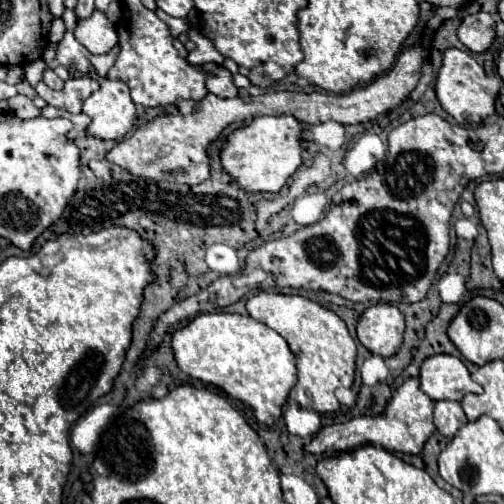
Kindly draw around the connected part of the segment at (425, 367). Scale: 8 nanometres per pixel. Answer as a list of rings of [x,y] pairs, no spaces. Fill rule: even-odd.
[[[450,354],[430,356],[420,368],[420,388],[428,398],[436,400],[462,400],[464,394],[480,394],[482,388],[470,378],[468,368],[460,358]]]

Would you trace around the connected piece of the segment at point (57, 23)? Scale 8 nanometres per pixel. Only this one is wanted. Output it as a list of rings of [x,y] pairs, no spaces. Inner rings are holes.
[[[54,18],[52,20],[52,28],[50,28],[50,36],[48,36],[48,40],[50,42],[60,42],[62,40],[62,36],[64,36],[64,32],[66,32],[66,26],[64,26],[64,20],[62,18]]]

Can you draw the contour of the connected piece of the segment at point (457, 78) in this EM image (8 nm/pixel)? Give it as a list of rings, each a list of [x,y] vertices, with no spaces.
[[[450,48],[444,52],[442,68],[436,78],[436,96],[442,104],[442,108],[458,122],[458,124],[480,124],[484,118],[492,116],[496,94],[492,94],[488,88],[480,84],[480,78],[484,78],[484,68],[468,54],[458,48]]]

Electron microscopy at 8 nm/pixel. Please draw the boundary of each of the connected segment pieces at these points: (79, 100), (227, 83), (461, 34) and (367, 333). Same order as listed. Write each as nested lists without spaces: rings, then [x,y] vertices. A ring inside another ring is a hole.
[[[70,78],[64,84],[64,90],[60,90],[60,92],[48,88],[44,82],[40,82],[36,86],[38,96],[44,98],[50,106],[60,108],[60,110],[68,110],[72,114],[80,114],[84,100],[96,90],[98,90],[98,82],[92,78]]]
[[[214,62],[202,64],[200,70],[206,74],[206,88],[208,88],[208,92],[212,92],[212,94],[216,94],[220,98],[234,98],[234,96],[238,96],[238,88],[234,86],[230,70],[226,70],[224,66],[214,64]]]
[[[486,12],[470,14],[462,20],[458,28],[458,38],[472,52],[484,52],[490,48],[492,40],[496,38],[496,22]]]
[[[374,304],[364,310],[356,332],[364,348],[372,354],[388,358],[402,346],[404,316],[394,304]]]

